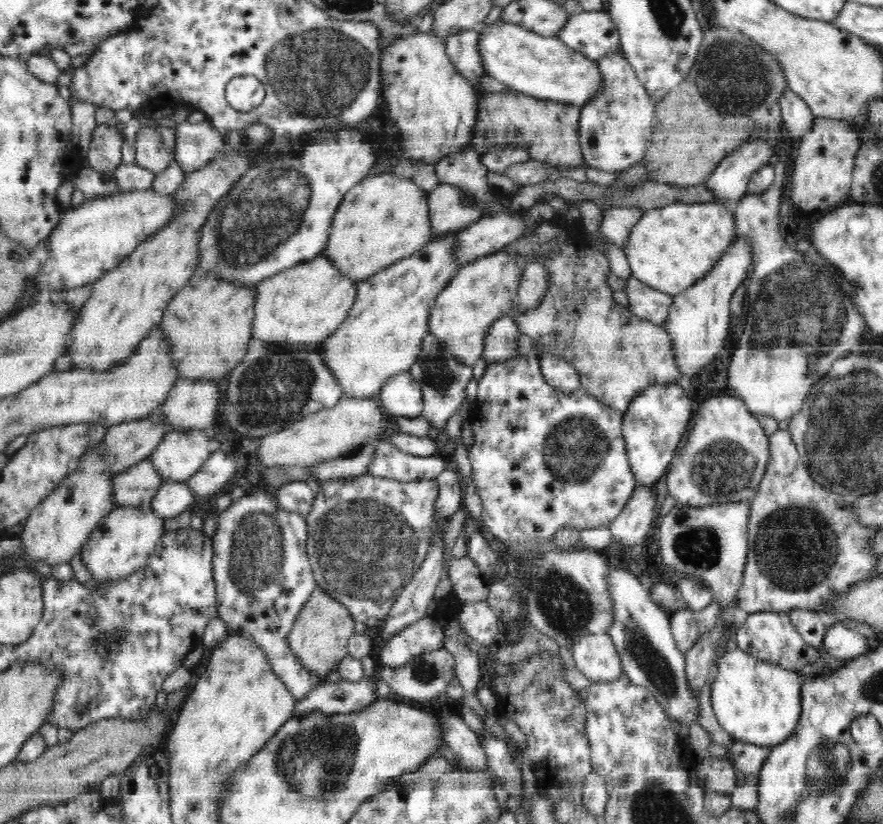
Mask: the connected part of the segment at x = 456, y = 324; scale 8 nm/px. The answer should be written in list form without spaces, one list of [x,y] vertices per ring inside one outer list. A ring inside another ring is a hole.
[[[506,250],[494,252],[460,266],[446,288],[436,296],[430,310],[428,332],[436,336],[439,346],[464,366],[472,367],[482,359],[484,341],[492,323],[513,310],[512,300],[523,276],[524,264],[520,254],[510,256]]]

